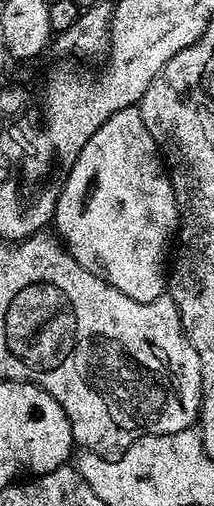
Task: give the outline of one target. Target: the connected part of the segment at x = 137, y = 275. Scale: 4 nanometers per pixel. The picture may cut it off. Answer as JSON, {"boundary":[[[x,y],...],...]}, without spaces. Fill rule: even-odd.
{"boundary":[[[139,106],[127,107],[118,113],[114,113],[114,117],[107,119],[102,125],[102,129],[98,129],[98,133],[94,133],[94,137],[90,137],[90,141],[86,141],[86,149],[82,149],[82,153],[78,153],[78,161],[74,161],[74,169],[70,169],[70,177],[62,189],[54,216],[54,227],[57,227],[55,230],[58,232],[59,238],[78,261],[78,265],[82,265],[90,273],[97,275],[99,279],[105,279],[111,287],[126,293],[126,297],[130,297],[134,301],[149,303],[157,299],[159,295],[165,294],[166,259],[164,263],[164,254],[167,251],[169,254],[170,244],[177,234],[179,222],[180,208],[176,205],[176,194],[172,188],[172,176],[162,158],[160,146],[154,141],[154,137],[150,137],[150,129],[146,129],[146,121],[142,121]]]}

